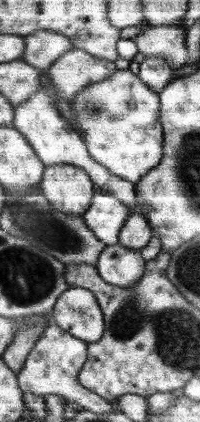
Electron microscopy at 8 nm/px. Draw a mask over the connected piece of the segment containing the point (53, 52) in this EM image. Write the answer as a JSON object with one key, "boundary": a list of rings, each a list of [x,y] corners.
{"boundary":[[[50,30],[34,32],[25,38],[25,53],[21,60],[38,70],[47,70],[58,57],[74,49],[73,42],[65,34]]]}

